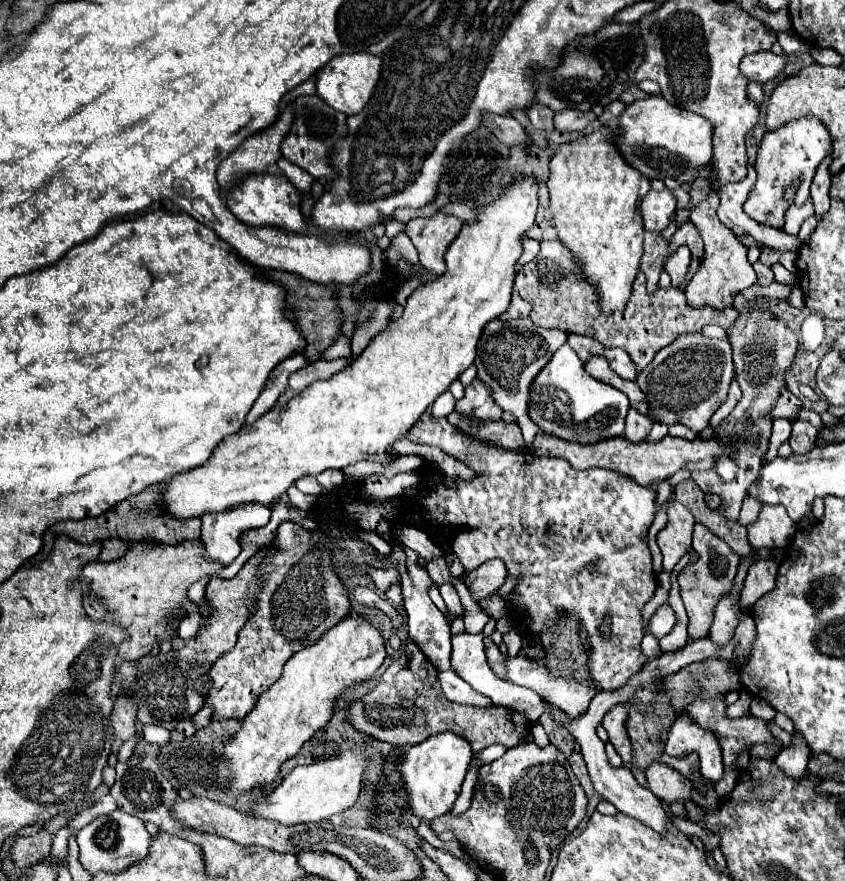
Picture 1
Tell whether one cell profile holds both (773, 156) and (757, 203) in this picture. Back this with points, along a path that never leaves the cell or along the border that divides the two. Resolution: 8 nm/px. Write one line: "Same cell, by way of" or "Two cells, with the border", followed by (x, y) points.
Same cell, by way of (772, 165)

